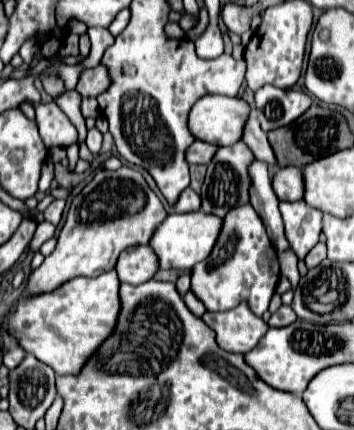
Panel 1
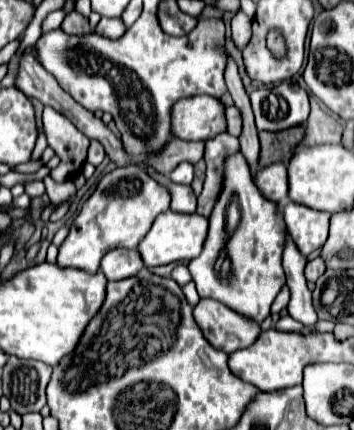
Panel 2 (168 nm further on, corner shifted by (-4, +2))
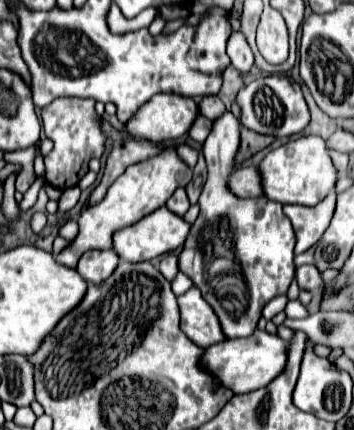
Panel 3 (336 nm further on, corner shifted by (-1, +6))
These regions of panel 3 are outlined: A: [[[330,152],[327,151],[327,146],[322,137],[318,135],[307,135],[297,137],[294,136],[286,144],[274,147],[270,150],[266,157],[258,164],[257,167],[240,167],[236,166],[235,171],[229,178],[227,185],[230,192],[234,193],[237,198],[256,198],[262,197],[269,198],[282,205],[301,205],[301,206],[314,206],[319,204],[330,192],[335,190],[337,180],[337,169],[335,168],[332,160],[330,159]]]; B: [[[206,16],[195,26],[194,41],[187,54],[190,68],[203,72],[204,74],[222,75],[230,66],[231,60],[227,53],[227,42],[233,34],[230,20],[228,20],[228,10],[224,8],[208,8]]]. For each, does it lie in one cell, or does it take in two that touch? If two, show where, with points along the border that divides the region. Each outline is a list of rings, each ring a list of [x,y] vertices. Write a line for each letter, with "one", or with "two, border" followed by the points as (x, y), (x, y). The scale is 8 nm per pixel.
A: two, border (257, 167), (260, 181), (263, 195)
B: one

